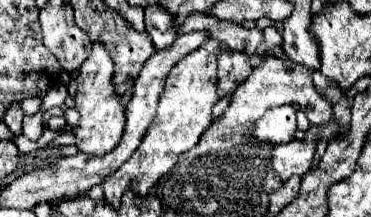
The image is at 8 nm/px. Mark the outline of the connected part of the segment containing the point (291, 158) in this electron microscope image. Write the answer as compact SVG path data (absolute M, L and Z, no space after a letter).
M327 123L321 127L311 127L305 133L305 141L291 141L287 145L275 145L271 151L271 165L275 175L281 181L287 181L291 175L303 177L311 169L311 159L315 155L315 143L319 137L333 137L335 123Z

